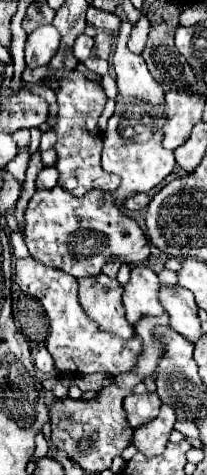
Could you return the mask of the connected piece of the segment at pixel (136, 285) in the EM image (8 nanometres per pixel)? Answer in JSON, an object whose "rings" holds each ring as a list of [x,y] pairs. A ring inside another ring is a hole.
{"rings":[[[133,267],[131,281],[123,291],[123,305],[127,309],[127,321],[135,323],[141,317],[159,317],[165,313],[157,299],[159,279],[149,267]]]}

